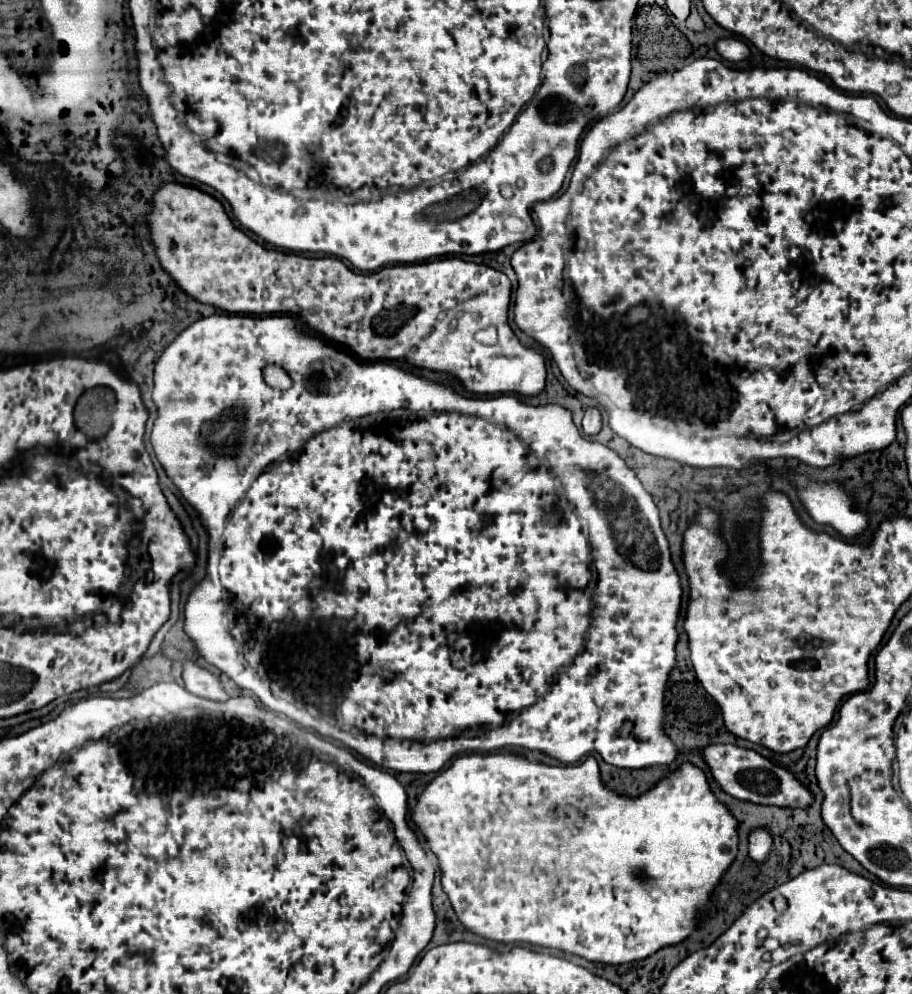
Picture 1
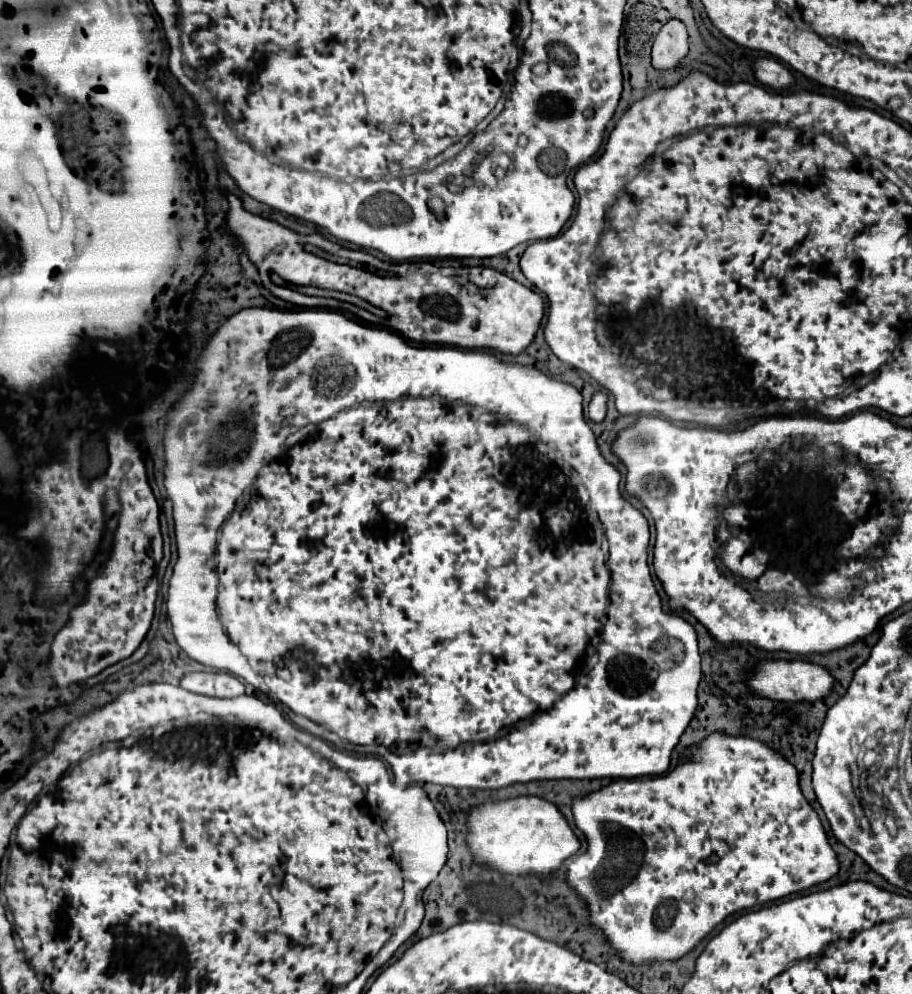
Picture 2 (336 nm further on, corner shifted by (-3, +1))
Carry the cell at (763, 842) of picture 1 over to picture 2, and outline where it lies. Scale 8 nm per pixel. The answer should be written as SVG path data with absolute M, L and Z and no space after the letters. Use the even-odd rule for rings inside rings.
M714 732L700 744L686 748L680 754L676 768L670 770L668 774L662 774L656 778L614 780L612 784L608 784L596 792L590 792L584 798L576 798L572 802L572 814L574 814L576 828L580 832L584 832L584 836L588 840L588 848L586 848L586 852L576 854L568 862L564 862L564 872L560 868L558 876L560 878L564 876L566 884L578 894L578 898L582 898L586 902L590 926L600 930L604 934L608 946L612 950L616 950L618 958L632 966L642 966L646 962L680 960L730 914L744 910L744 908L752 908L756 904L766 904L770 900L784 898L794 892L802 892L804 888L830 880L840 870L838 856L824 834L822 822L820 822L816 810L808 804L808 800L804 798L804 794L800 790L798 770L794 768L794 764L790 764L778 750L772 750L770 746L766 746L758 740L744 738L744 736L730 736L724 732Z

